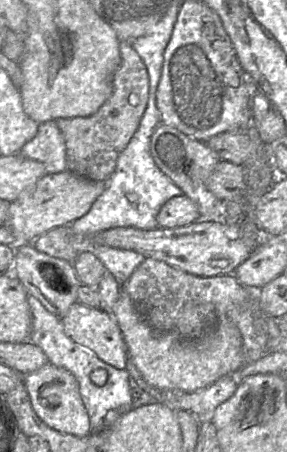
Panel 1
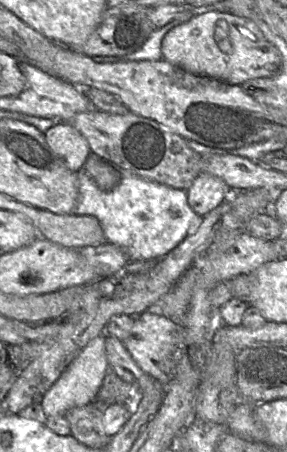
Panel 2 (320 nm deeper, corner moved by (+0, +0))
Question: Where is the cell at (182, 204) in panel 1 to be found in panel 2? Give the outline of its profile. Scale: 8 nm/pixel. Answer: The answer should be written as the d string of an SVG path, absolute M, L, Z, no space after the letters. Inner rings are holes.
M201 173L187 192L190 207L202 217L232 196L232 190L221 178L208 173Z

